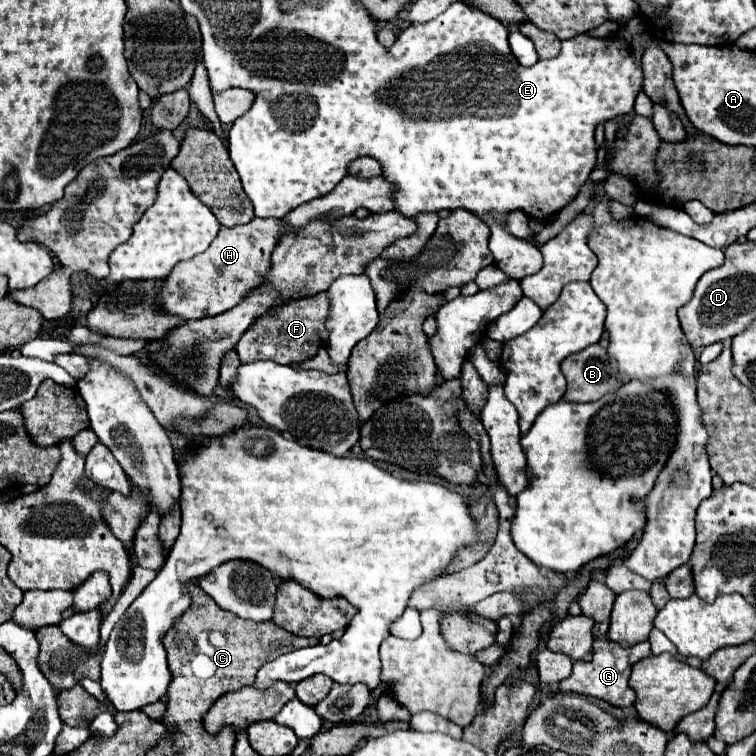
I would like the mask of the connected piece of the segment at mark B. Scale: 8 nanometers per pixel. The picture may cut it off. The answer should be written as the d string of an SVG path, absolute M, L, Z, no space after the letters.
M599 344L567 356L561 364L561 372L567 378L565 402L591 402L599 400L607 392L619 388L615 360L607 356L607 350Z

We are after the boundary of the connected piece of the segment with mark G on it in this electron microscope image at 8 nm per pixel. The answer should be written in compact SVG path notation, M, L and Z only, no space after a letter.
M599 636L593 642L593 660L591 662L573 662L573 674L567 680L559 682L559 690L561 692L575 692L575 694L585 694L585 696L593 696L599 700L605 700L613 706L621 706L621 708L631 708L635 704L635 692L629 686L629 674L633 664L637 664L639 660L647 658L651 654L649 650L649 642L639 642L633 646L623 646L617 644L613 640L609 640L607 636Z

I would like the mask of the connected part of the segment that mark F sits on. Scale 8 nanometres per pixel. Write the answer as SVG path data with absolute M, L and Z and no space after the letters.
M319 292L309 298L299 298L283 304L281 308L275 308L269 316L263 316L257 324L253 322L251 328L241 336L237 344L237 354L243 364L255 362L255 360L273 360L279 364L297 364L301 360L307 360L315 356L319 346L327 344L327 330L325 330L325 318L327 318L329 300L325 292Z

